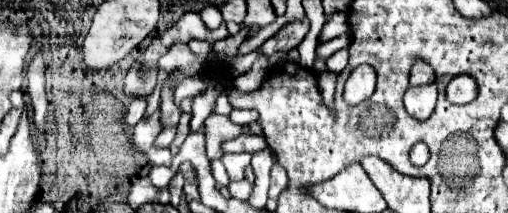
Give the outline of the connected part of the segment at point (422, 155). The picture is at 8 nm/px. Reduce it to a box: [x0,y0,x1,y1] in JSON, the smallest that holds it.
[411,143,429,165]

